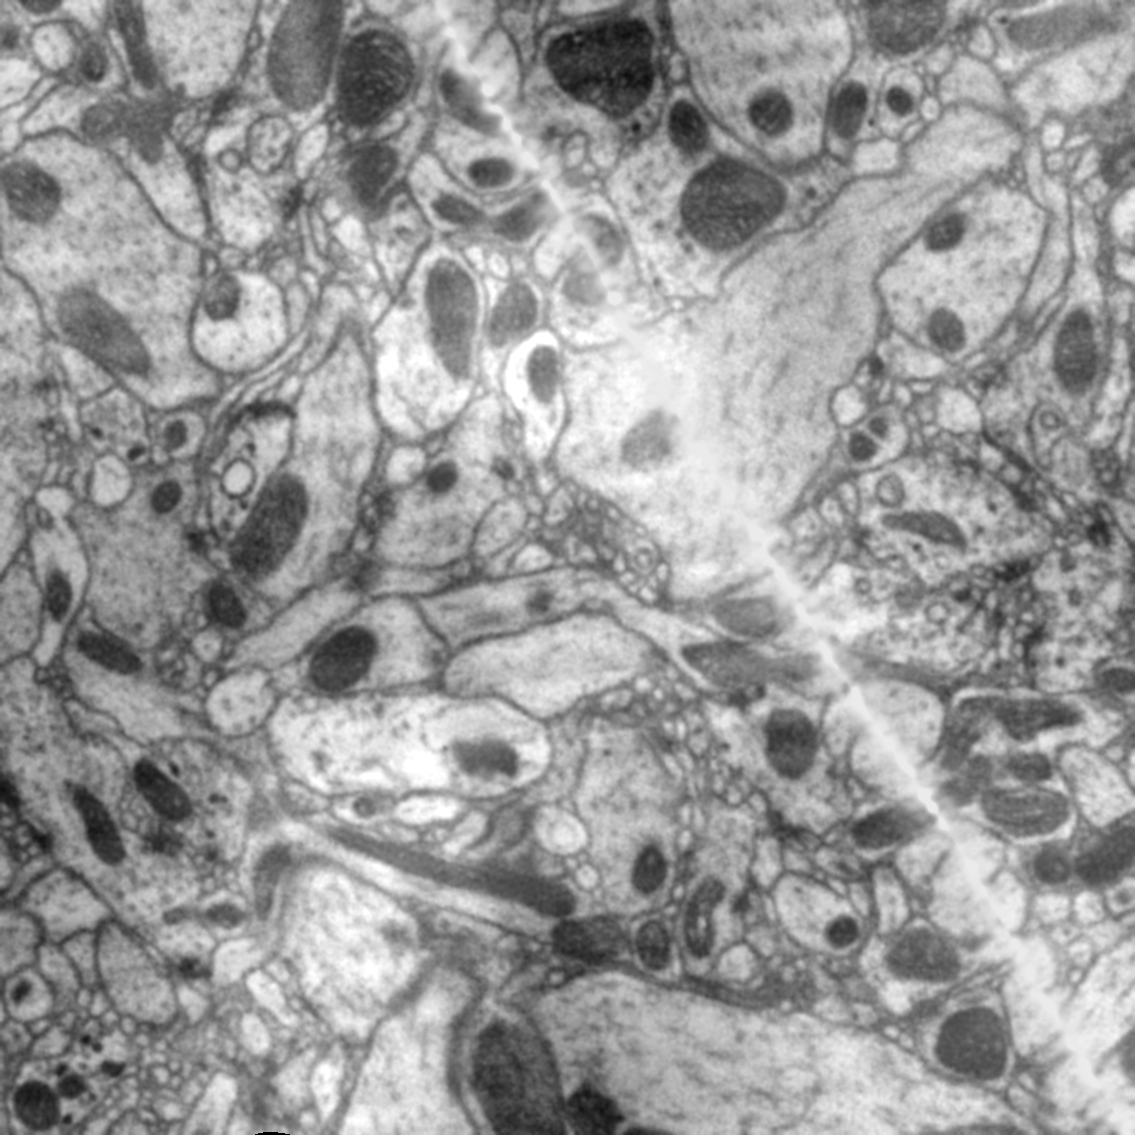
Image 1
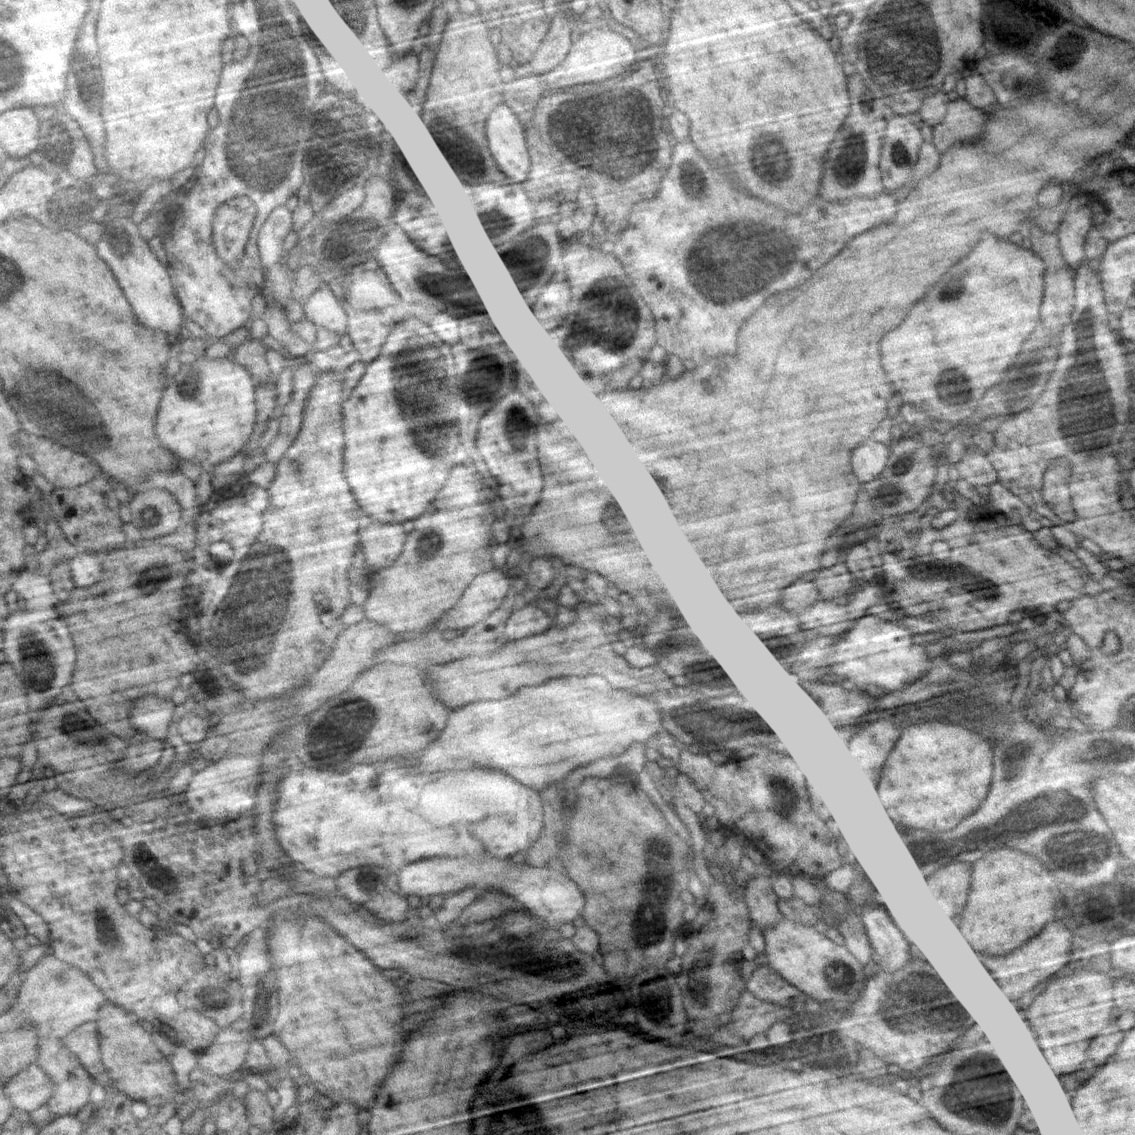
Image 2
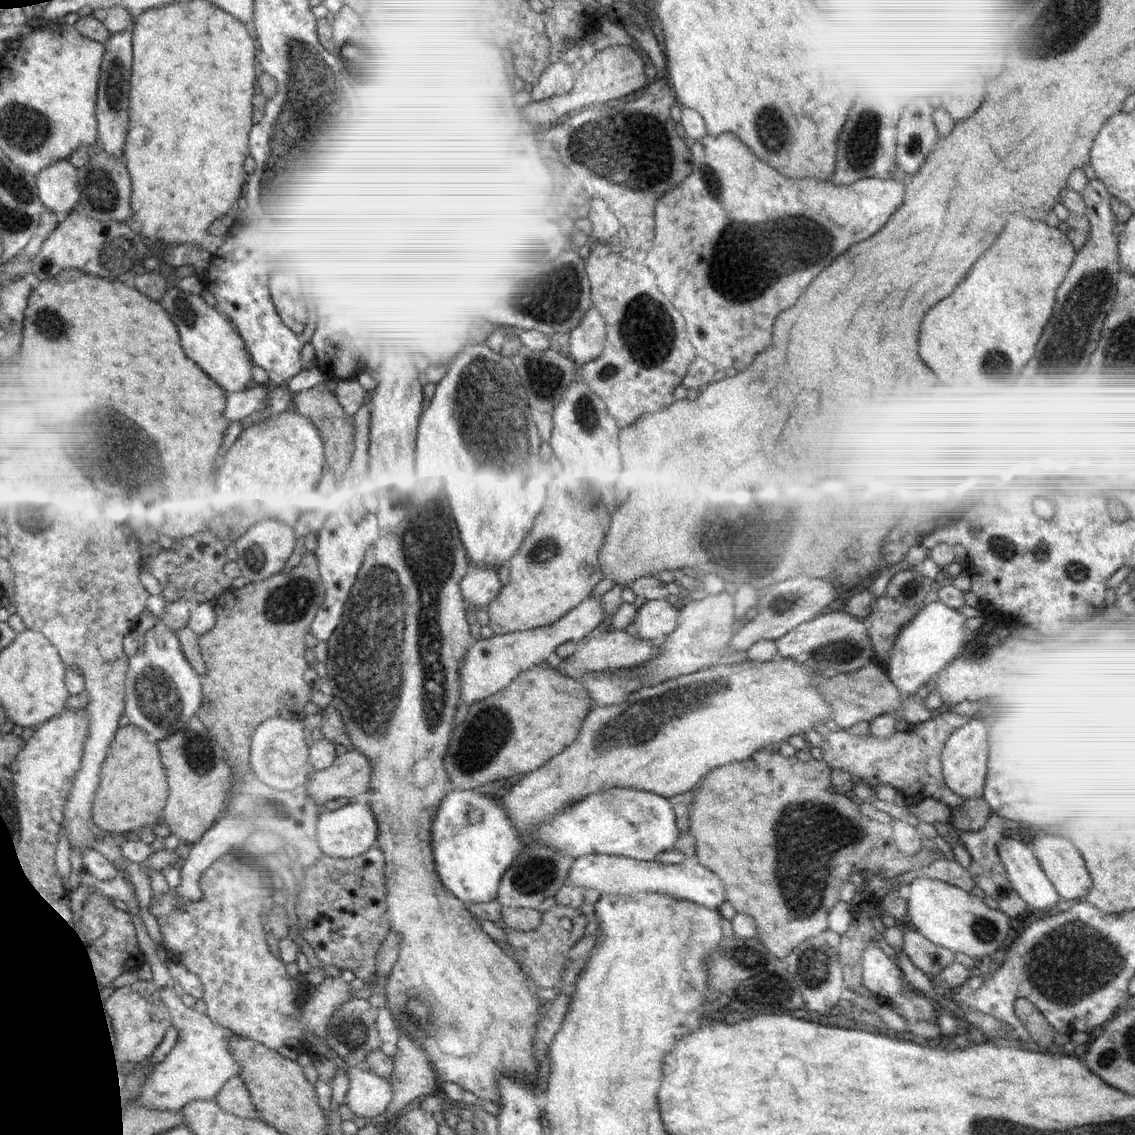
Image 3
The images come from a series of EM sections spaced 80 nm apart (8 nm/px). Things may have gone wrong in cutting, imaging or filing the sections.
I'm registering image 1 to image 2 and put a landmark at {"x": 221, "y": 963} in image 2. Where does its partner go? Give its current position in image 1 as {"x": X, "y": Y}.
{"x": 221, "y": 882}

